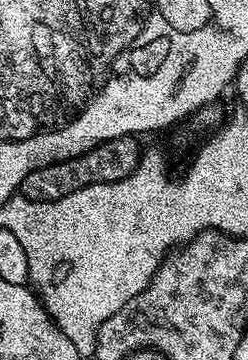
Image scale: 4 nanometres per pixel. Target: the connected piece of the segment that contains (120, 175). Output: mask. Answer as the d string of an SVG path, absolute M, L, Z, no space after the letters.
M133 135L106 140L102 144L97 144L95 148L89 148L84 154L32 170L32 174L24 178L21 195L27 196L29 200L55 200L64 198L64 194L84 190L84 186L120 182L138 169L144 155L143 149L138 149L138 144L134 140L137 139Z

